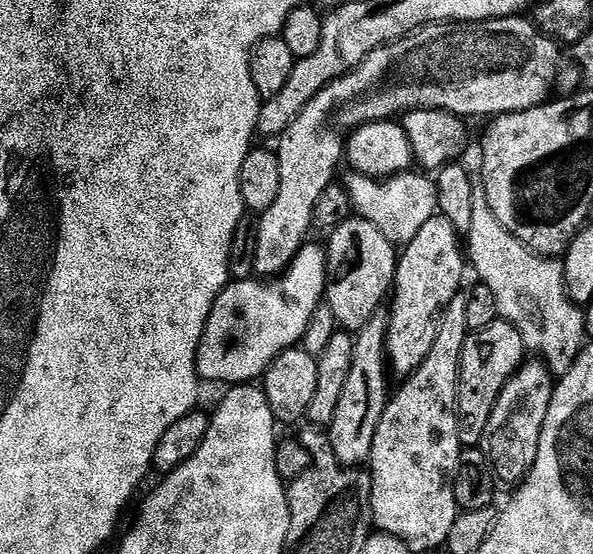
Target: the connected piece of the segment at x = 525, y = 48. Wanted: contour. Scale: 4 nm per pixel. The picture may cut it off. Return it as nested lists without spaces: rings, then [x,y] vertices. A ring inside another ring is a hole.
[[[516,16],[488,22],[445,22],[442,26],[425,26],[409,38],[391,42],[371,52],[356,70],[351,70],[319,92],[278,139],[281,189],[277,200],[273,200],[273,208],[266,210],[258,219],[255,274],[263,280],[274,279],[282,275],[299,255],[299,249],[308,241],[307,233],[313,230],[313,208],[317,200],[321,200],[321,192],[336,181],[335,173],[339,170],[339,162],[341,166],[344,161],[347,140],[356,128],[367,122],[394,119],[409,110],[444,110],[472,120],[483,118],[486,114],[512,114],[541,106],[552,97],[551,89],[557,86],[561,74],[559,49],[560,43],[542,34],[534,21]]]

